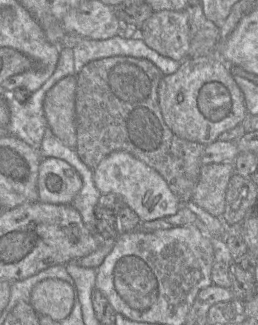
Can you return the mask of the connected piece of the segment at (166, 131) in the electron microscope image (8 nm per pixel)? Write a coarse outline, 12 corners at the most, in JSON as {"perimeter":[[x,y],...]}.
{"perimeter":[[114,56],[77,74],[76,152],[124,151],[192,200],[205,146],[175,135],[161,70]]}

